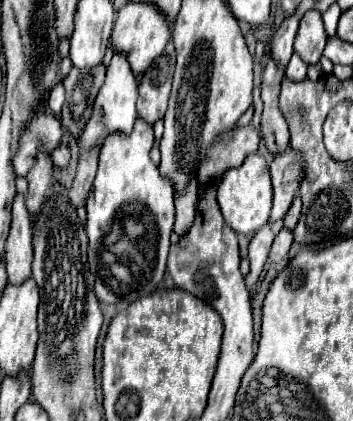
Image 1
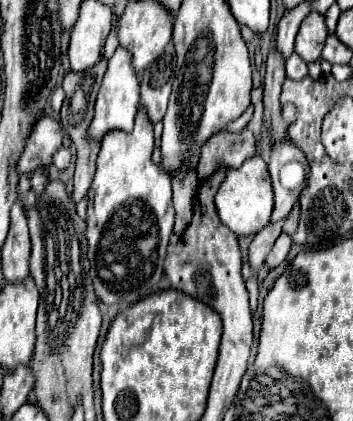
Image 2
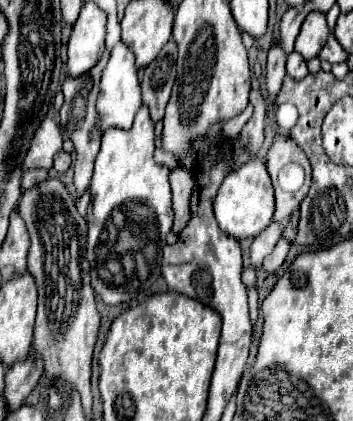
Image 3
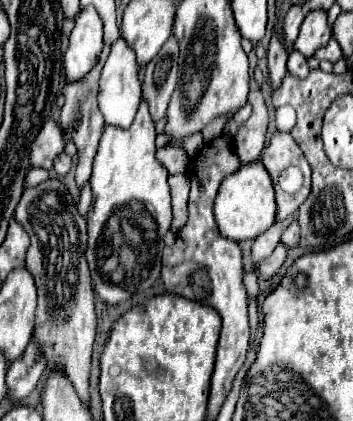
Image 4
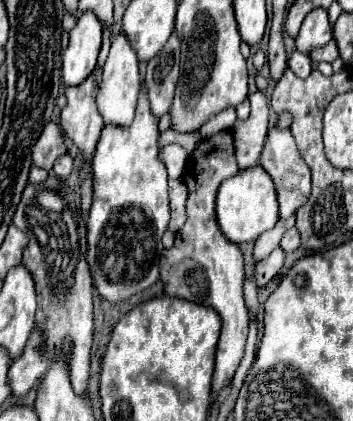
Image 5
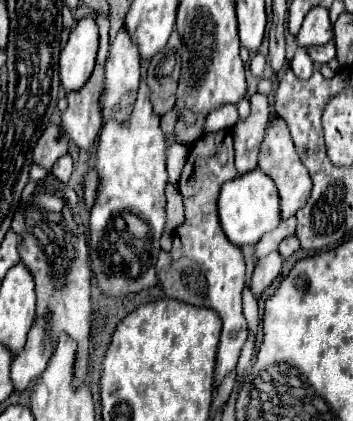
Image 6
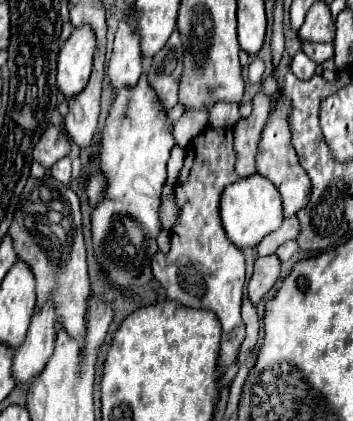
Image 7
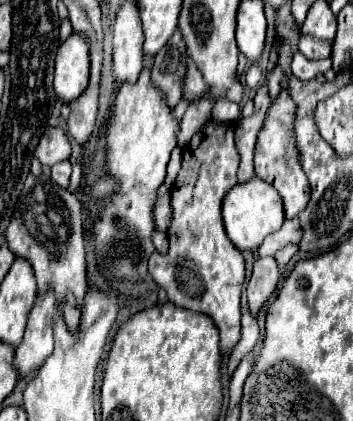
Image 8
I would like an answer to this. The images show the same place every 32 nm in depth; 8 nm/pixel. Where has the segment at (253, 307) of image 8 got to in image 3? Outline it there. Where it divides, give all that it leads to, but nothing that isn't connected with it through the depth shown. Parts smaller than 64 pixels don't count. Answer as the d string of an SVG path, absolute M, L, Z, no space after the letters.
M280 240L280 242L276 244L274 252L272 252L268 258L264 258L264 262L262 262L262 270L266 272L266 276L268 276L268 274L274 274L274 272L282 266L282 262L286 260L288 250L290 250L290 244L288 244L286 240Z

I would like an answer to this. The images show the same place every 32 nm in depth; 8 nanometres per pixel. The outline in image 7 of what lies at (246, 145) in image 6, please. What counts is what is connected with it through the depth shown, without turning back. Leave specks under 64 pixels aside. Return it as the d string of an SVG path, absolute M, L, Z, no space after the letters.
M258 92L252 104L254 104L252 114L244 120L238 120L234 126L234 148L238 154L238 164L236 164L238 178L248 178L256 172L254 168L256 146L258 146L260 132L268 120L268 112L272 106L270 98L264 92Z

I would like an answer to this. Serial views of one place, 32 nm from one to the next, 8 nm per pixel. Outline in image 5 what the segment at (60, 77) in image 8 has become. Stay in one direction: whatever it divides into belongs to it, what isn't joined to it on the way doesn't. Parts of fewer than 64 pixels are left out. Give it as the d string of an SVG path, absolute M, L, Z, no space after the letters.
M86 10L70 30L68 48L62 52L64 86L80 86L96 68L102 42L102 24L92 10Z

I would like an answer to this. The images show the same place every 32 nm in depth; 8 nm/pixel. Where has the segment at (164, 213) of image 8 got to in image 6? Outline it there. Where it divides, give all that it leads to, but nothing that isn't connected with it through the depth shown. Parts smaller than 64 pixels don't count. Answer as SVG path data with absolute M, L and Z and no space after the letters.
M176 184L166 186L166 230L174 232L176 224L182 220L182 204L180 204L180 192Z

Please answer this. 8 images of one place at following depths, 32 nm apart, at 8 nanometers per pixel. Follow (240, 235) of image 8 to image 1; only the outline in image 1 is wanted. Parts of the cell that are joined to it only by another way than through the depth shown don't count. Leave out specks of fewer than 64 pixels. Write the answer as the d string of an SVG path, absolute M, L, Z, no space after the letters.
M252 154L244 160L242 166L226 170L218 184L216 200L218 200L224 222L236 234L250 234L250 236L256 234L268 222L270 210L272 210L272 184L270 184L266 158L260 154Z

